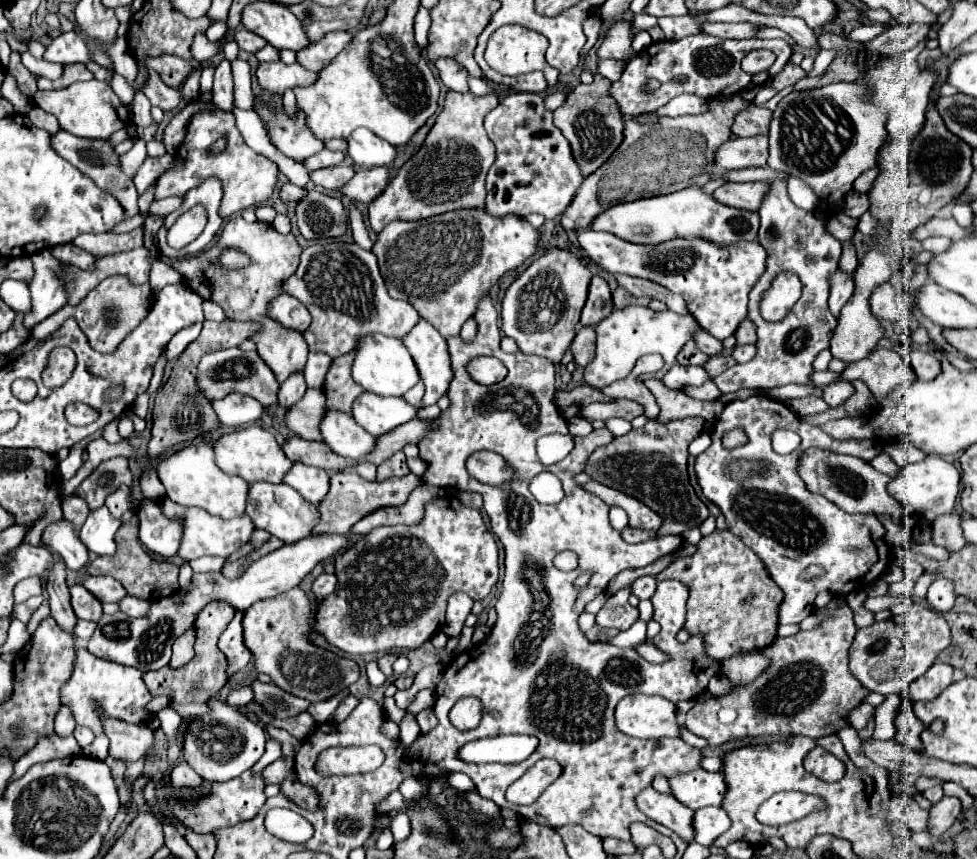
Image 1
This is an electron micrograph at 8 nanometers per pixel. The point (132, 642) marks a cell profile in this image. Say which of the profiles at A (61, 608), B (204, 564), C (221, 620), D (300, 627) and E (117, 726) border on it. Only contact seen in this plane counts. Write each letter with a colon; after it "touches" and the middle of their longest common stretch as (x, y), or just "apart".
A: apart
B: touches (207, 571)
C: touches (209, 603)
D: touches (271, 597)
E: apart

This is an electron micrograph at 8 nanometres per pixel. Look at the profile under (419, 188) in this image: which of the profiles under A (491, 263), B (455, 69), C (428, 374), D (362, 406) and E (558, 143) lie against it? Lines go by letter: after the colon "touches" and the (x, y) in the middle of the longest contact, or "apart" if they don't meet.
A: touches (429, 217)
B: touches (459, 91)
C: apart
D: apart
E: touches (494, 149)

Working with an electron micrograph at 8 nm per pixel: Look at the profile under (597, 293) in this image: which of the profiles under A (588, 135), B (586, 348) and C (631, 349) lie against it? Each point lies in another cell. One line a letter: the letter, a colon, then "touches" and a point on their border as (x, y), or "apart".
A: apart
B: touches (586, 325)
C: touches (604, 318)

